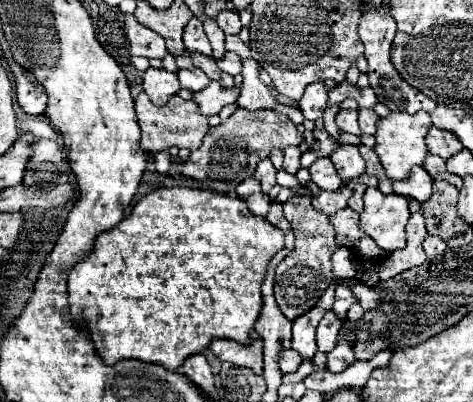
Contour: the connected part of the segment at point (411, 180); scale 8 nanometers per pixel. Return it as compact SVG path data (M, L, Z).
M413 167L407 179L393 183L393 191L423 203L433 193L433 179L429 177L429 173L423 167Z

